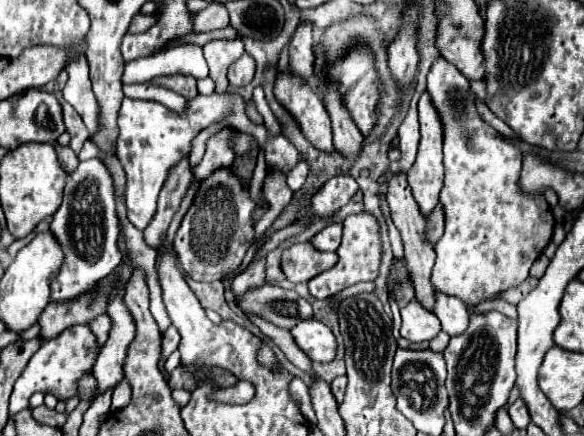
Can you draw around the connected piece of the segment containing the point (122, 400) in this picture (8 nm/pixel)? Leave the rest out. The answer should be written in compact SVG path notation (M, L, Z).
M123 378L123 380L115 386L115 390L113 390L111 410L121 410L121 408L125 408L129 402L131 402L131 386L129 386L129 380Z

